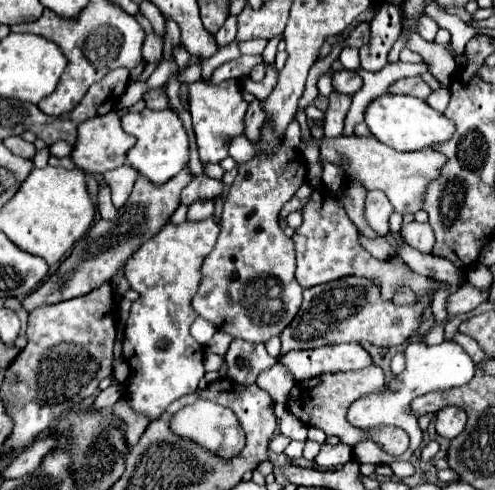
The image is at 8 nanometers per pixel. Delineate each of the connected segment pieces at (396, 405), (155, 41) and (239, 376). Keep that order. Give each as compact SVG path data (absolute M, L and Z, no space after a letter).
M410 342L404 350L404 356L406 356L406 368L398 376L392 376L392 380L382 388L382 392L366 394L366 396L360 396L358 400L354 400L354 404L348 408L348 422L358 428L372 428L372 426L380 426L380 424L398 426L410 436L410 446L404 454L390 456L390 454L382 452L374 442L356 444L354 458L360 464L374 464L374 466L388 464L390 466L398 460L410 460L412 454L420 448L422 436L424 436L424 432L418 426L418 416L410 408L412 400L430 390L450 388L450 386L456 386L456 382L470 382L470 376L474 376L472 358L456 342L442 342L436 346L428 346L424 342Z
M138 14L136 20L140 22L140 26L142 26L144 32L146 32L146 40L144 40L144 44L142 44L142 56L144 56L144 60L146 60L146 62L158 62L158 60L162 58L162 44L164 44L164 42L152 32L150 22L148 22L142 14Z
M232 340L224 358L228 362L228 376L240 384L256 382L262 370L276 364L276 358L266 352L264 344L250 344L246 340Z

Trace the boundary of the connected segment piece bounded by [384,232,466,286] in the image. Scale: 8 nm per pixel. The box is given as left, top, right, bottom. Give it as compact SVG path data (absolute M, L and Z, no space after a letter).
M388 232L384 237L386 241L396 250L398 256L402 256L402 260L418 274L432 278L432 280L440 280L440 282L448 282L452 286L462 286L466 282L466 272L458 266L454 266L450 260L446 258L434 258L432 254L422 254L418 250L414 250L411 246L400 240L396 240Z

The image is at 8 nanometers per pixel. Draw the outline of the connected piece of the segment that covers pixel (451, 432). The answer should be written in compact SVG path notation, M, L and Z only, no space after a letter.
M446 406L436 414L436 432L448 440L454 440L466 426L466 412L458 406Z

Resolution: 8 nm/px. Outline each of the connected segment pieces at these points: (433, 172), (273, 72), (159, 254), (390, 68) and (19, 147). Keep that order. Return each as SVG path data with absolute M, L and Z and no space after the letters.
M336 136L336 138L322 138L320 140L320 164L330 162L342 168L346 178L354 176L354 182L360 182L368 192L382 190L396 212L400 214L414 214L422 206L422 196L426 184L434 180L440 172L440 166L446 158L430 148L422 148L422 152L398 152L374 136Z
M266 66L266 78L262 82L254 82L250 78L244 80L244 88L248 92L252 92L258 100L266 100L268 94L272 92L272 88L276 86L276 76L278 76L278 70L272 68L272 66Z
M212 216L196 224L182 222L178 226L172 226L168 222L154 238L144 242L140 250L124 266L124 276L130 288L140 292L140 298L132 304L130 316L124 326L124 348L122 348L124 360L130 364L130 378L126 382L126 402L138 416L156 420L174 400L196 392L198 382L204 376L204 366L202 366L204 350L190 334L190 326L198 318L190 300L198 290L200 266L216 244L218 228L220 226Z
M396 62L396 64L386 64L380 72L366 72L366 70L361 67L355 72L362 76L364 84L362 84L362 88L354 94L352 108L350 108L348 116L346 116L344 134L352 134L354 126L364 120L364 110L366 110L368 102L372 102L376 96L386 94L386 88L390 88L390 84L394 84L394 80L408 78L408 76L420 76L420 74L428 72L428 64L426 64L426 62L420 62L420 64Z
M18 136L6 138L6 140L4 140L4 146L6 146L10 152L14 152L14 156L22 156L22 158L26 158L26 160L32 160L34 154L36 154L34 144L24 142L24 140L18 138Z

